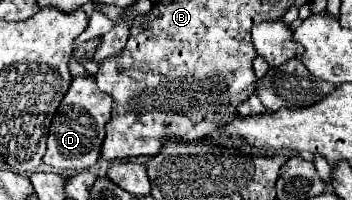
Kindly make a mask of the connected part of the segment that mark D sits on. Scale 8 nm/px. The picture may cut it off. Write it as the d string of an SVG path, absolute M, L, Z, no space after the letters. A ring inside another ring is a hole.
M75 77L69 87L69 93L65 95L63 103L59 105L51 121L43 163L59 171L83 171L93 167L101 157L105 125L111 119L111 105L113 105L113 97L99 91L93 77Z

